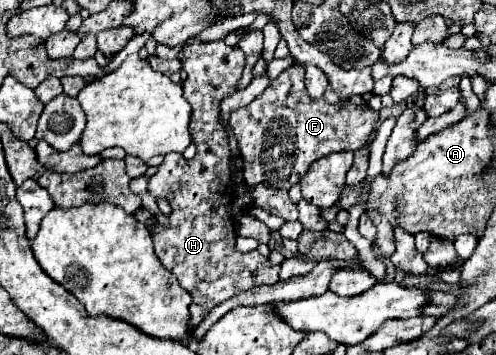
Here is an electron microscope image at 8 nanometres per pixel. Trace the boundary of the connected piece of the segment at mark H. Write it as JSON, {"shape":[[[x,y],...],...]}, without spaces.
{"shape":[[[194,36],[194,38],[186,40],[182,52],[178,54],[178,60],[182,62],[182,68],[188,74],[188,78],[184,80],[182,86],[184,86],[184,98],[192,106],[190,134],[194,138],[198,152],[192,160],[186,160],[182,154],[168,154],[162,162],[162,166],[158,168],[158,172],[150,178],[148,190],[152,196],[168,198],[168,202],[172,206],[170,226],[164,228],[164,226],[156,224],[156,228],[152,228],[154,248],[156,248],[156,256],[160,258],[162,266],[166,266],[178,278],[180,286],[186,292],[190,292],[190,296],[192,296],[192,306],[190,306],[192,320],[190,322],[192,322],[192,326],[198,326],[204,320],[204,316],[220,302],[224,302],[244,290],[250,290],[254,286],[276,284],[280,266],[270,264],[270,260],[266,256],[262,256],[258,250],[248,252],[248,254],[238,252],[236,250],[236,230],[234,230],[234,222],[230,218],[230,204],[232,204],[230,148],[228,148],[228,134],[226,134],[224,126],[218,122],[218,112],[220,112],[222,98],[236,92],[234,90],[236,82],[240,80],[242,70],[244,70],[244,52],[238,46],[226,46],[224,40],[202,42]]]}

